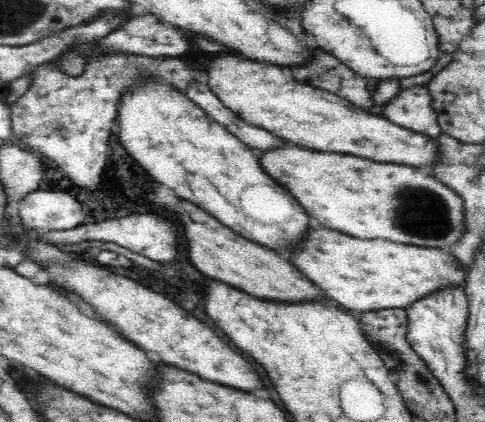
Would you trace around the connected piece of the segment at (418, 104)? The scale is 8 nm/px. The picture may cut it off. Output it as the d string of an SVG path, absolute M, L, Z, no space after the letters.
M426 86L400 90L385 106L383 115L395 125L423 132L435 139L443 134L431 107L431 96Z

